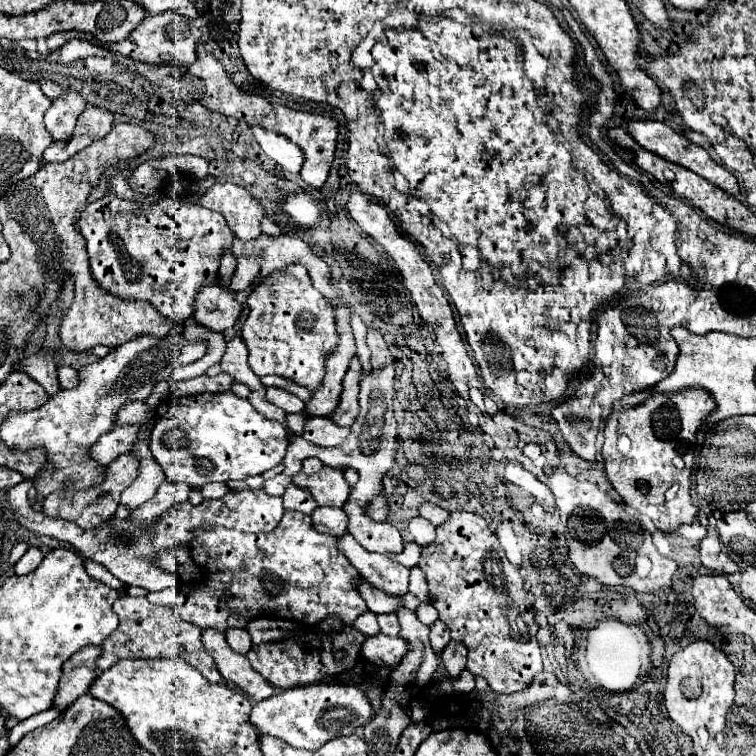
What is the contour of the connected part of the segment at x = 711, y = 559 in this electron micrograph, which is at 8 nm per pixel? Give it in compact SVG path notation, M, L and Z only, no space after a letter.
M708 534L702 544L700 544L700 554L702 554L702 564L708 570L714 570L716 574L736 574L740 572L738 564L722 550L720 540L714 534Z

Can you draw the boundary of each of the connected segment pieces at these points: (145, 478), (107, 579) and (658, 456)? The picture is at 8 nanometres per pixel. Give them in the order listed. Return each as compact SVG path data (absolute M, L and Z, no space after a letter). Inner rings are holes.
M136 442L132 448L132 454L140 460L140 474L138 478L122 492L120 504L126 506L128 510L134 510L138 506L142 506L144 502L148 502L150 498L154 498L156 490L160 488L160 484L166 480L162 468L158 466L158 462L154 460L154 456L150 454L148 442Z
M84 560L84 566L86 566L88 574L90 574L94 580L98 580L98 582L102 582L102 584L114 588L114 590L124 588L124 584L118 582L118 578L114 578L114 576L102 566L102 564L98 564L98 562L90 562L90 560Z
M682 390L682 394L654 394L650 400L640 404L638 408L630 408L624 412L612 412L606 420L604 428L604 468L608 480L616 488L616 492L624 498L624 502L650 516L654 524L666 532L674 532L682 524L692 524L698 518L698 508L690 498L690 470L678 468L676 460L692 460L696 452L696 432L702 420L714 410L714 402L706 390ZM628 436L632 442L630 452L624 456L618 450L618 438ZM672 484L682 484L674 500L666 500L664 494Z

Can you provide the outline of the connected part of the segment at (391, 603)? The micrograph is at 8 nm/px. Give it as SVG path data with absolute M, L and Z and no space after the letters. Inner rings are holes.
M362 576L358 578L356 582L356 588L358 592L362 594L362 600L366 602L366 606L376 612L376 614L382 614L382 612L396 612L398 608L410 608L414 610L418 606L418 598L414 594L404 594L404 596L392 596L392 594L386 594L384 590L372 586L368 580L364 580Z

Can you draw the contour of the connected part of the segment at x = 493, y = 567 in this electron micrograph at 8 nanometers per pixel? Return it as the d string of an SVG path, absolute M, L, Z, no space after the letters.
M450 512L450 518L436 526L436 540L422 546L422 558L418 568L426 574L430 588L430 602L438 610L440 620L450 628L454 640L462 640L468 648L468 670L476 676L482 676L494 692L520 692L526 690L534 676L542 672L540 646L536 640L538 626L534 624L534 610L526 598L524 580L506 558L504 548L498 542L498 536L488 528L488 522L472 512Z

